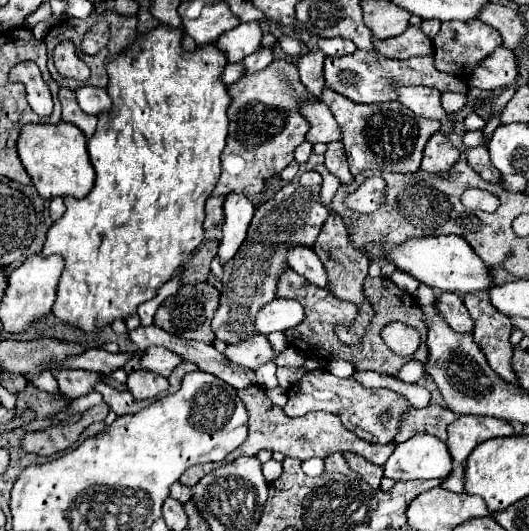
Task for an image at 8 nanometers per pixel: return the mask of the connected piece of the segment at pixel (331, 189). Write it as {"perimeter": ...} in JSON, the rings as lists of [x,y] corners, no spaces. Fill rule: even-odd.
{"perimeter":[[[323,164],[316,165],[313,170],[323,177],[320,200],[323,204],[329,205],[340,186],[340,181]]]}

